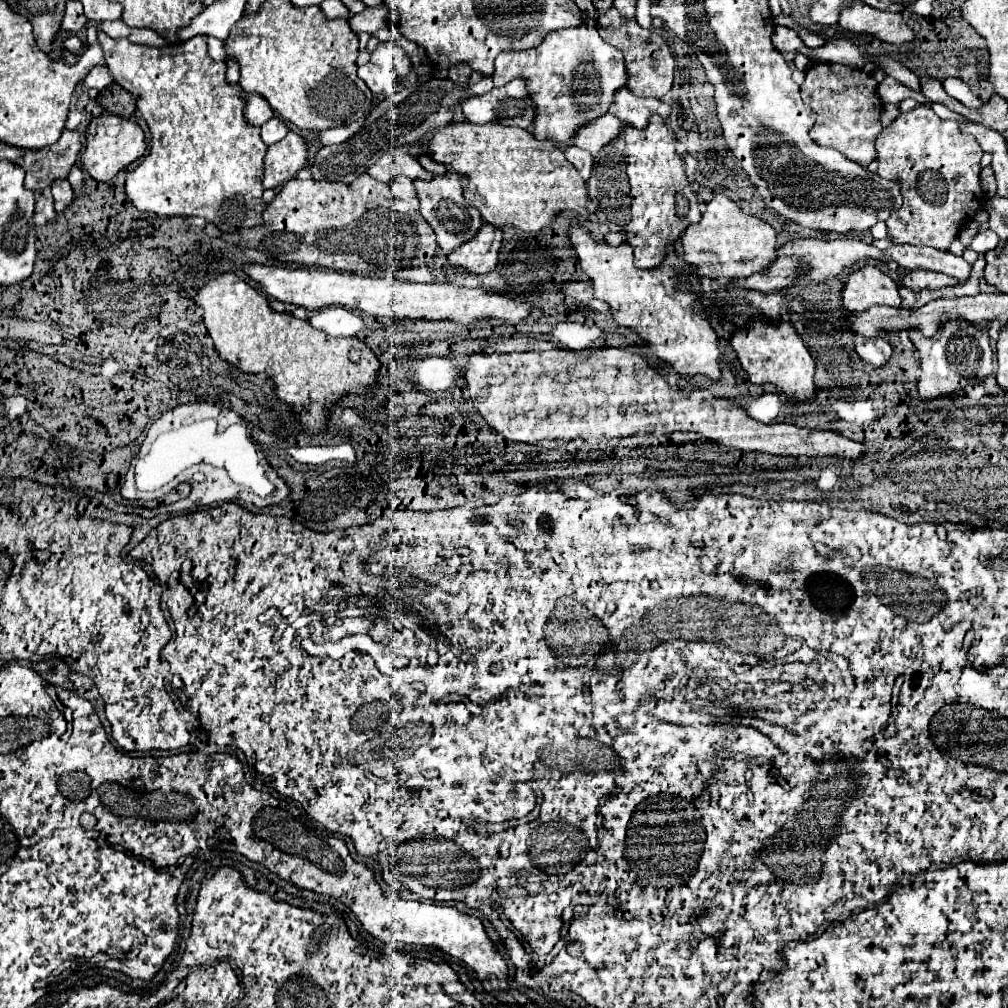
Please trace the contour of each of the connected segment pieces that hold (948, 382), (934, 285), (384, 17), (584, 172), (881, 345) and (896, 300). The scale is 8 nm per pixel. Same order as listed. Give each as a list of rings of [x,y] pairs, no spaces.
[[[943,323],[941,331],[935,337],[925,337],[919,329],[907,329],[909,339],[919,351],[921,361],[921,377],[919,377],[919,395],[923,399],[935,399],[943,395],[959,395],[965,393],[965,385],[973,379],[985,379],[993,371],[993,351],[989,345],[987,329],[993,327],[985,323],[985,327],[973,327],[973,323]]]
[[[905,271],[901,275],[901,285],[919,291],[919,289],[939,289],[945,285],[955,285],[957,279],[949,275],[937,275],[937,271]]]
[[[379,3],[377,7],[369,7],[369,9],[365,9],[363,13],[353,15],[353,19],[351,19],[351,29],[353,29],[355,33],[361,33],[361,31],[365,31],[365,33],[375,33],[375,31],[379,31],[381,27],[391,25],[391,23],[393,23],[393,15],[389,15],[389,9],[387,9],[383,3]]]
[[[567,145],[563,149],[563,155],[573,163],[573,167],[581,173],[581,177],[587,181],[589,179],[589,173],[591,173],[591,167],[593,167],[593,157],[587,153],[587,151],[581,151],[579,147],[575,145]]]
[[[855,333],[855,351],[857,355],[871,363],[873,367],[881,367],[889,361],[891,357],[891,345],[887,339],[883,337],[877,337],[877,339],[865,339],[863,335],[857,335]]]
[[[863,265],[861,269],[853,271],[845,279],[841,299],[843,307],[851,313],[861,313],[875,305],[901,307],[897,283],[877,265]]]

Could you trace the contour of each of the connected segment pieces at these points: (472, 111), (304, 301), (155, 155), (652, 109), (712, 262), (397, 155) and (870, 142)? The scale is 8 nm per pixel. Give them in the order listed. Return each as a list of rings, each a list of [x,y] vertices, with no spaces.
[[[513,79],[463,103],[465,119],[477,125],[497,121],[501,125],[529,129],[533,125],[533,113],[533,99],[529,99],[525,79]]]
[[[247,265],[247,275],[261,283],[265,293],[283,303],[293,303],[305,309],[321,309],[329,305],[341,305],[347,309],[359,309],[375,317],[391,319],[449,319],[457,323],[473,323],[477,319],[495,319],[495,323],[515,325],[529,315],[531,305],[523,301],[505,299],[487,289],[467,289],[459,285],[429,285],[429,283],[403,283],[389,277],[361,277],[349,271],[325,271],[325,269],[279,269],[269,265]]]
[[[105,33],[97,35],[97,41],[103,47],[113,79],[123,89],[137,95],[137,109],[151,131],[149,153],[135,169],[127,171],[125,191],[133,205],[159,217],[197,215],[215,223],[223,233],[235,233],[239,229],[261,225],[261,213],[267,207],[261,199],[263,157],[267,153],[267,145],[259,135],[261,129],[245,123],[243,91],[239,85],[229,85],[226,61],[215,62],[209,57],[205,37],[197,35],[185,43],[169,45],[167,49],[137,45],[129,39],[111,39]]]
[[[621,87],[621,91],[617,91],[617,95],[613,97],[613,107],[609,107],[609,113],[617,115],[623,123],[631,123],[639,129],[647,125],[647,119],[653,113],[659,113],[663,119],[667,119],[669,111],[671,107],[665,105],[663,101],[649,99],[649,97],[637,97],[627,87]]]
[[[723,193],[713,195],[713,199],[707,203],[701,221],[685,229],[681,243],[683,243],[685,261],[695,265],[699,275],[715,277],[715,279],[749,277],[753,273],[763,271],[777,257],[775,229],[757,217],[745,215],[739,209],[739,205]]]
[[[389,149],[373,167],[369,167],[367,173],[383,183],[391,183],[397,175],[405,175],[409,179],[431,179],[431,173],[403,149]]]
[[[811,63],[801,83],[801,95],[817,113],[817,123],[809,131],[815,143],[837,149],[861,167],[867,167],[875,159],[875,137],[883,129],[879,121],[883,103],[877,97],[877,81],[873,75],[841,63]]]

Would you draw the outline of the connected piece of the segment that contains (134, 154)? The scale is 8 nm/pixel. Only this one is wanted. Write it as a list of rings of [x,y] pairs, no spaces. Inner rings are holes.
[[[105,113],[105,115],[91,119],[91,123],[87,127],[87,145],[85,145],[85,151],[81,155],[81,163],[83,163],[83,169],[95,181],[105,183],[105,181],[113,179],[119,169],[123,169],[125,165],[139,159],[145,153],[145,149],[147,149],[145,135],[137,123],[133,123],[129,119],[121,119],[121,117],[111,115],[111,113]]]

